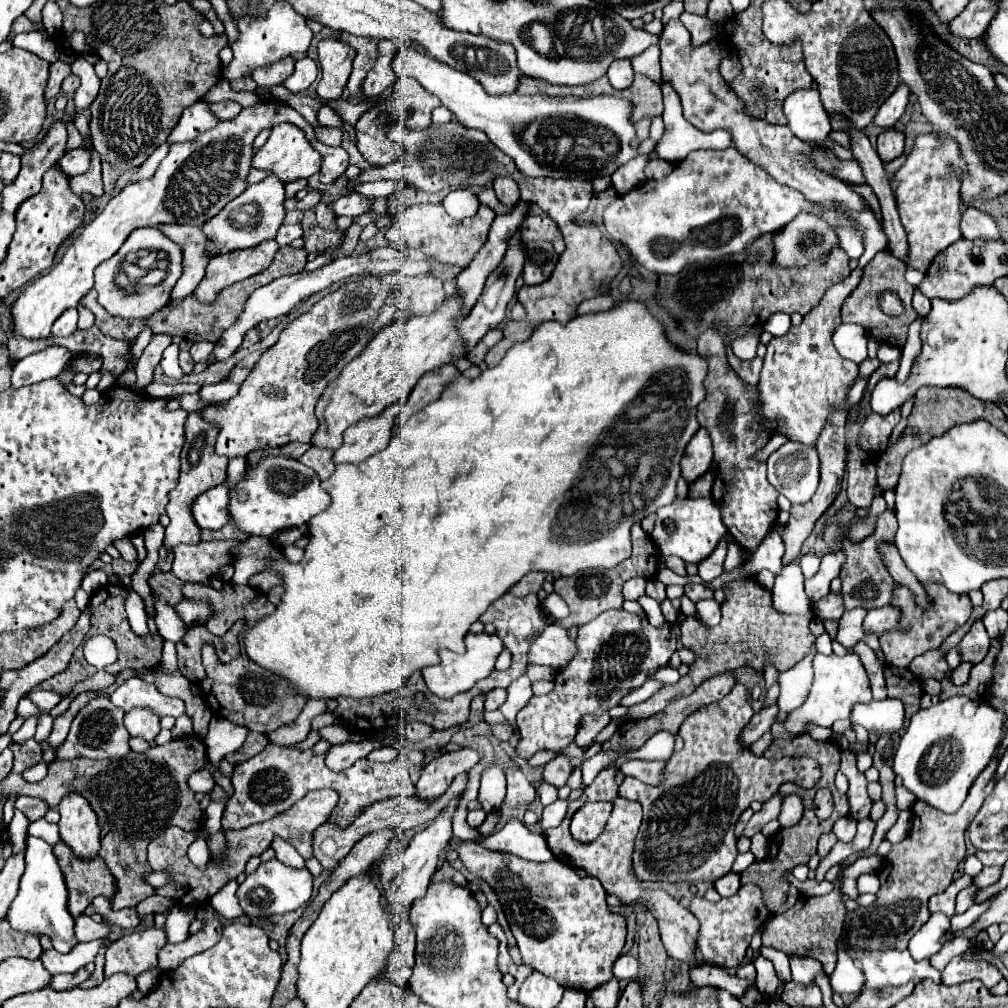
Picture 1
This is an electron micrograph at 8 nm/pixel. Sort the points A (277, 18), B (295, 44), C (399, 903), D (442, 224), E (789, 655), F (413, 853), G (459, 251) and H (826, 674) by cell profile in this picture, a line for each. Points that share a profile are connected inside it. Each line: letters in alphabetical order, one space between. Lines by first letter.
A B
C F
D G
E
H

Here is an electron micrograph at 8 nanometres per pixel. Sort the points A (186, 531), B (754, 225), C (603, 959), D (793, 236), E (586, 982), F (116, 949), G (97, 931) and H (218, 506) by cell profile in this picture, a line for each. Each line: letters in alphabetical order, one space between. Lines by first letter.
A
B
C E
D
F
G
H

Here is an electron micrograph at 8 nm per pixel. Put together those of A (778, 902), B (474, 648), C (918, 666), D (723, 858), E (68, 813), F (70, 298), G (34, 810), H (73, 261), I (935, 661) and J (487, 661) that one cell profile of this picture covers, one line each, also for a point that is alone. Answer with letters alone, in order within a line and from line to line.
A
B J
C I
D
E
F H
G

